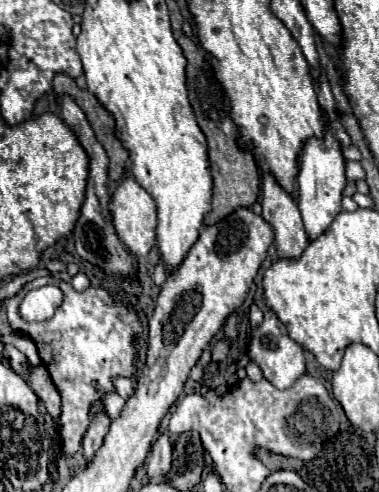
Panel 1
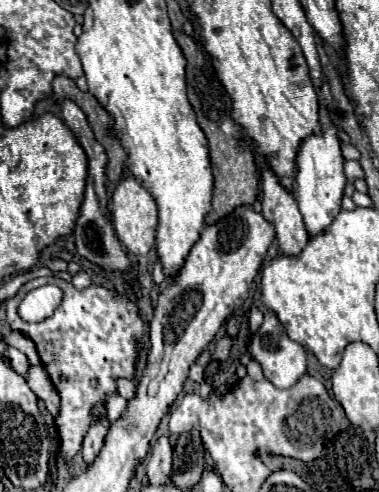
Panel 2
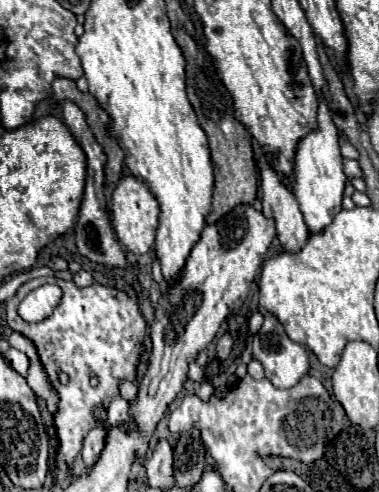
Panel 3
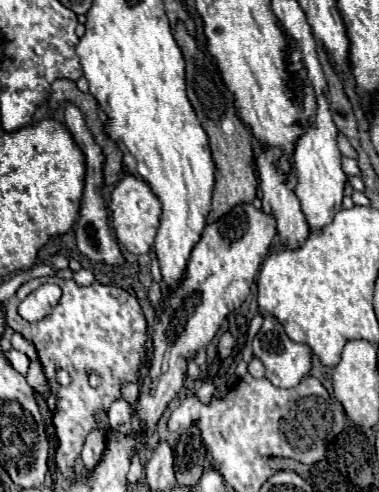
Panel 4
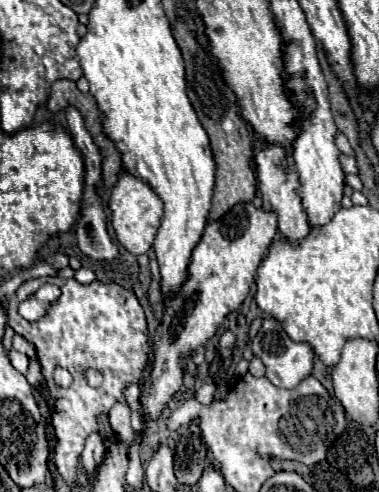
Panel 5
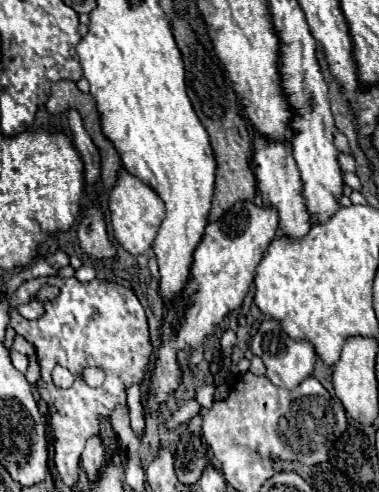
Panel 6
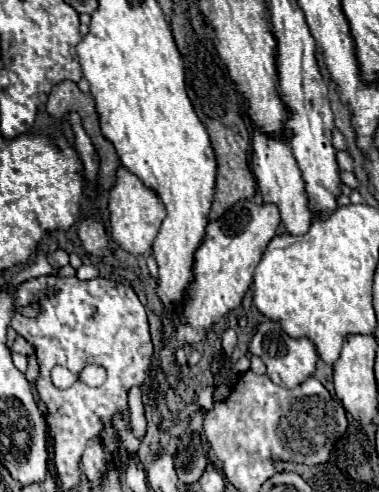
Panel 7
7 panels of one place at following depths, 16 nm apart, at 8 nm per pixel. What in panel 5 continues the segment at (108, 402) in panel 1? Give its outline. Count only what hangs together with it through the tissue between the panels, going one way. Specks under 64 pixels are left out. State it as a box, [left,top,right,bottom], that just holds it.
[110,402,138,458]

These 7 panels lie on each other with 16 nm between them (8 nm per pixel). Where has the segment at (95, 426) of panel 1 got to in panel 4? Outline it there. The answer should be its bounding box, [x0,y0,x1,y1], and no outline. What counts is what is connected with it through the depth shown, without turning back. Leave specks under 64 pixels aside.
[82,430,104,472]

